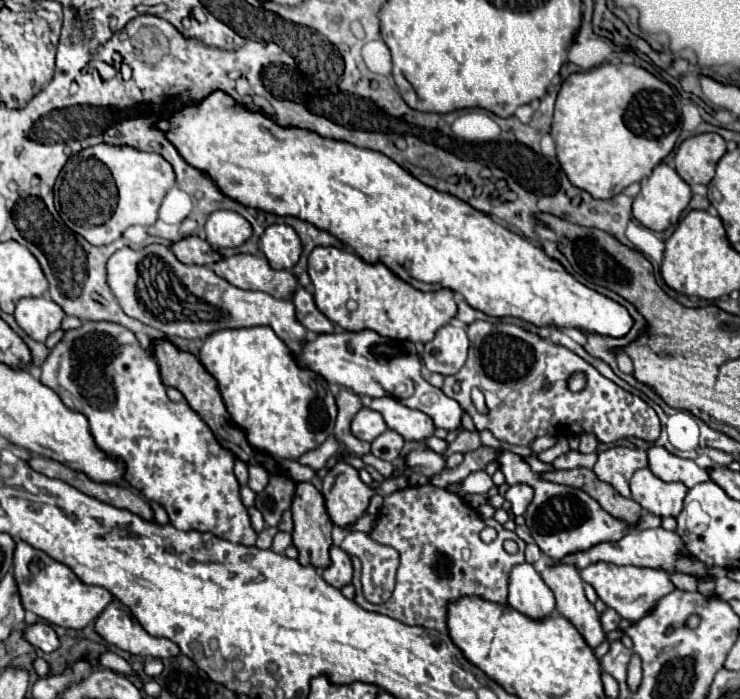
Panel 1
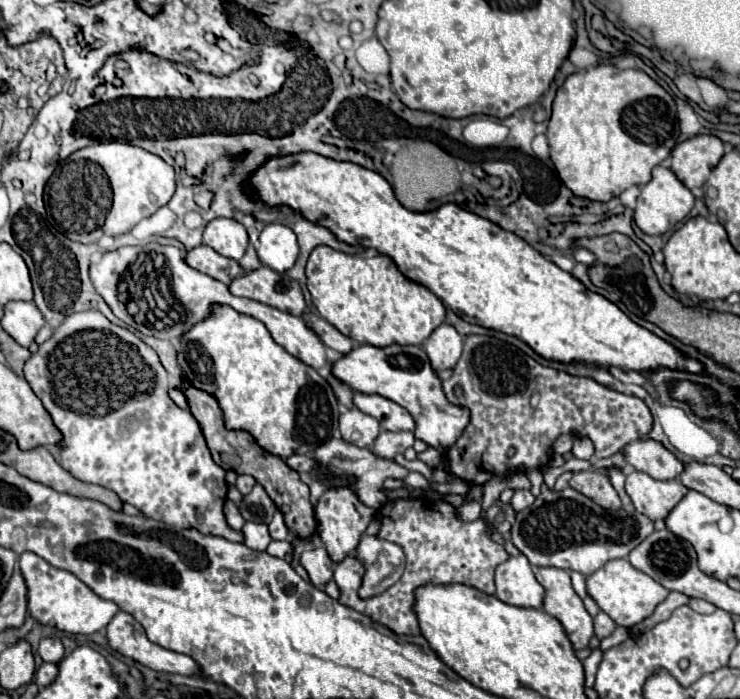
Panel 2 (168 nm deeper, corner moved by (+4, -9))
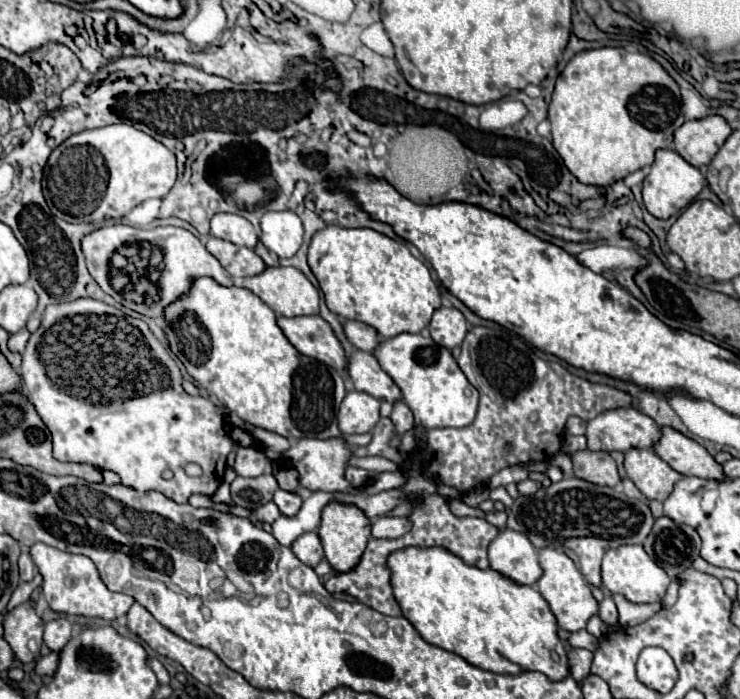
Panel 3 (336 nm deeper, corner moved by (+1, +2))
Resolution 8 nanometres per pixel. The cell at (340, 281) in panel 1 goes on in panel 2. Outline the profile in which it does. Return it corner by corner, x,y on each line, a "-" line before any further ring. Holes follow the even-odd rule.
317,246
307,260
307,288
321,318
357,344
421,346
445,322
443,302
425,286
407,280
383,254
357,258
329,246

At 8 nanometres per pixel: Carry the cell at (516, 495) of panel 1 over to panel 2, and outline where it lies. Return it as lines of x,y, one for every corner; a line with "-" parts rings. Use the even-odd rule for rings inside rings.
517,490
517,492
513,494
513,498
511,498
511,508
513,508
515,512
521,512
523,508
531,506
533,500
535,500
535,496
533,496
529,490

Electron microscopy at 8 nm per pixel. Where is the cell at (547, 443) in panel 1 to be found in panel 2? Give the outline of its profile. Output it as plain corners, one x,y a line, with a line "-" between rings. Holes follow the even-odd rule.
537,468
528,469
525,473
531,482
531,492
535,497
537,497
541,493
541,487
544,483
543,474
540,469

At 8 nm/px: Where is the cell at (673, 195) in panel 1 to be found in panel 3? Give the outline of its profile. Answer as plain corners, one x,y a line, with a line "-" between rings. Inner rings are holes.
658,149
656,153
656,161
650,167
650,173
644,179
644,189
642,189
642,197
644,197
644,205
646,209
658,217
658,219
668,219
674,213
678,213
680,209
688,207
696,195
700,193
700,189
704,187
704,175
700,173
698,167
690,165
688,161
684,161
676,151
672,149

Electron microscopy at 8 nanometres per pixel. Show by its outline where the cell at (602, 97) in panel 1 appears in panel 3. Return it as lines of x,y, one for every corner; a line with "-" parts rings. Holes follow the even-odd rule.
600,47
600,49
588,49
588,51
576,53
570,59
570,63
564,67
564,71
558,75
558,81
556,81
556,87
554,87
554,93
552,93
552,101
550,101
550,109
548,109
548,119
552,123
552,143
558,151
558,155
562,157
564,165
570,169
570,173
586,185
600,185
600,187
612,185
612,183
624,179
626,175
630,175
630,173
634,173
642,167
652,165
654,163
654,153
658,149
672,147
674,131
684,123
684,119
680,119
680,89
678,89
678,83
650,55
644,55
644,53
638,53
638,51
630,53
622,47

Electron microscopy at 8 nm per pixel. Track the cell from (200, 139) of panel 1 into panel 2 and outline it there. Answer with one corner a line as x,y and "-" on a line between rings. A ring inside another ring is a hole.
299,152
291,156
271,156
263,168
257,168
243,184
249,190
249,200
263,202
267,206
289,206
313,224
323,224
345,244
359,244
373,248
379,254
389,256
401,274
415,284
429,288
439,296
459,318
469,324
479,324
497,332
517,336
529,344
539,356
557,362
587,362
597,366
617,366
623,370
647,372
659,366
683,368
689,372
701,372
703,364
691,358
683,358
671,344
657,338
653,332
641,328
629,320
613,302
587,290
569,272
557,268
543,258
535,248
523,242
519,236
499,228
497,224
459,208
457,204
443,204
431,212
407,210
393,194
391,184
375,170
363,168
351,162
337,162
315,152

